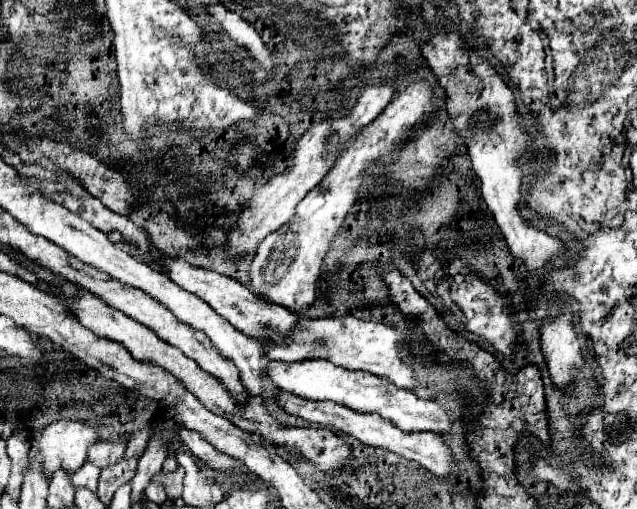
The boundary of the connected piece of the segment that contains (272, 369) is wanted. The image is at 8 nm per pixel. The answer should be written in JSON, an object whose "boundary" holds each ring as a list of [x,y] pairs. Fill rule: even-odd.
{"boundary":[[[324,358],[300,360],[300,362],[274,362],[272,360],[268,362],[266,372],[280,390],[292,392],[306,400],[330,400],[362,414],[376,412],[384,420],[390,420],[396,428],[406,430],[406,432],[430,430],[438,434],[448,434],[452,430],[450,412],[442,404],[438,404],[436,400],[420,400],[412,392],[398,390],[396,386],[392,386],[392,382],[384,382],[384,378],[376,378],[370,372],[348,370]]]}

